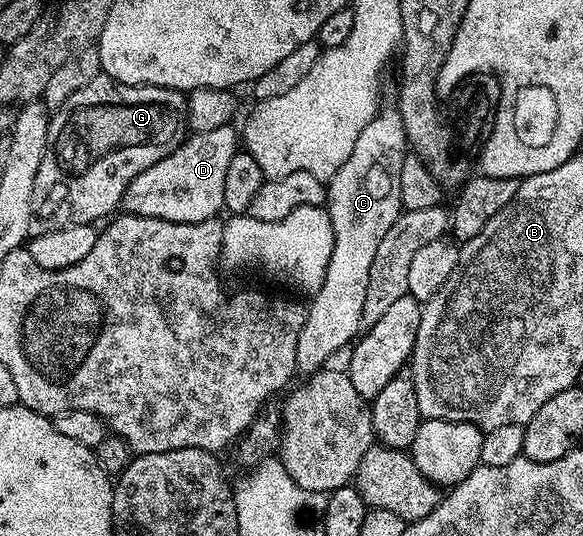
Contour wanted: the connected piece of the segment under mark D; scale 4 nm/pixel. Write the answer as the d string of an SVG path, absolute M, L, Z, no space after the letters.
M235 126L210 129L206 133L192 133L162 161L150 165L130 185L124 194L123 210L130 215L158 217L175 223L197 223L217 218L224 206L226 168L230 157L238 150L238 131Z

